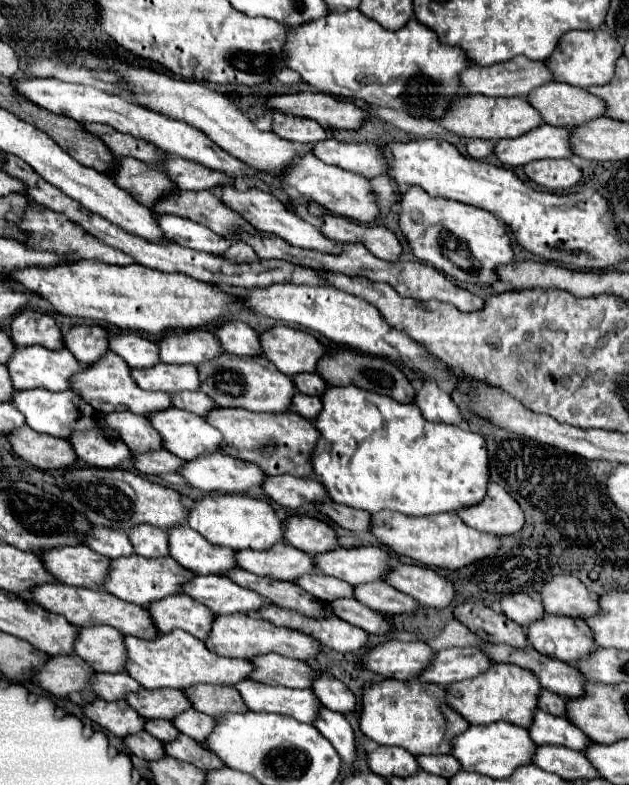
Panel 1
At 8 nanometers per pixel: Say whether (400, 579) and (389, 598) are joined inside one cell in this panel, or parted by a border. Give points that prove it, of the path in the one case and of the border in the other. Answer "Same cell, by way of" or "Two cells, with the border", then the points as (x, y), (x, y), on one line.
Two cells, with the border (384, 581), (391, 585), (391, 587), (401, 591), (401, 593), (413, 597), (415, 601), (419, 602), (420, 606)

